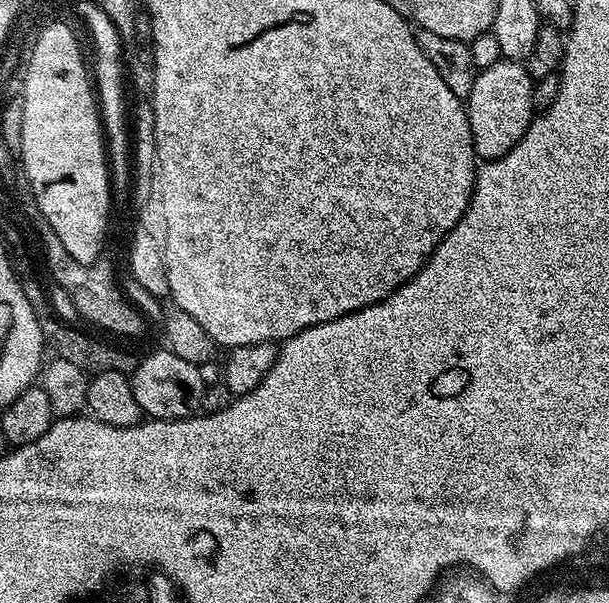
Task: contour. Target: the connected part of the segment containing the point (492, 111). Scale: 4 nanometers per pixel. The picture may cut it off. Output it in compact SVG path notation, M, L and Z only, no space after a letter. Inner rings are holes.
M501 60L490 68L479 71L466 99L468 123L472 129L472 143L476 157L480 160L502 158L522 140L526 128L532 123L533 78L528 74L525 63Z

